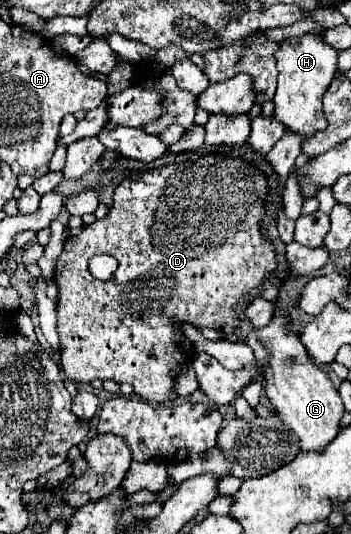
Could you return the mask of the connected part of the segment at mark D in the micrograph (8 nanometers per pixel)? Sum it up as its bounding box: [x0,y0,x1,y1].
[54,154,276,404]

